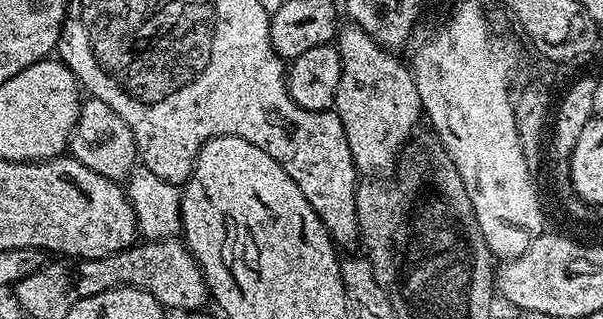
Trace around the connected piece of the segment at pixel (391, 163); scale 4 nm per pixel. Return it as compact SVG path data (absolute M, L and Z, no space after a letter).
M343 27L336 37L342 69L333 111L344 126L355 168L363 177L382 178L393 173L404 142L415 135L414 127L424 116L422 103L413 71L405 63L402 65L391 49L377 44L363 28L349 27Z

